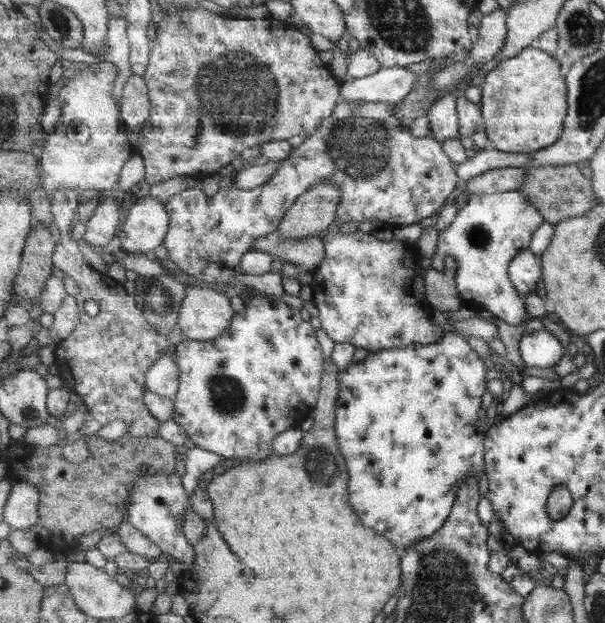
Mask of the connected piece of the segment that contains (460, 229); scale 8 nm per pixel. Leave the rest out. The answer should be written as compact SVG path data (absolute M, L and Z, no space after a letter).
M522 191L499 192L496 194L468 194L465 207L462 207L453 222L439 235L438 250L431 257L431 267L444 271L444 258L450 255L457 264L455 280L463 304L473 310L488 310L491 314L507 324L521 325L530 319L525 298L520 296L515 284L511 281L509 269L518 253L530 248L534 232L544 224L545 218Z

